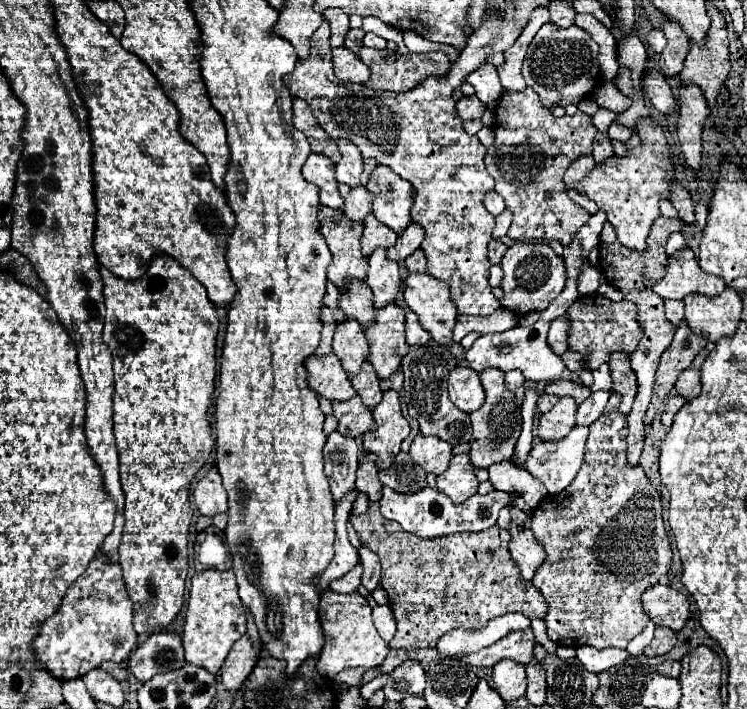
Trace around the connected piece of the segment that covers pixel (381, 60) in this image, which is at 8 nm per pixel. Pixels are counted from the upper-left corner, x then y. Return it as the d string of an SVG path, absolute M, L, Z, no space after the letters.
M361 47L359 57L363 63L369 65L371 69L371 77L369 83L365 83L367 87L375 89L375 91L409 91L413 87L417 87L423 79L431 77L431 75L445 75L451 67L449 55L443 51L431 51L431 53L409 53L409 55L401 55L389 49L373 49L373 47Z

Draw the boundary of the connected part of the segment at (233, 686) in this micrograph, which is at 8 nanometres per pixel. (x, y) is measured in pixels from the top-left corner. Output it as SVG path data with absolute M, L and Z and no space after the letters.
M241 637L229 651L223 667L221 667L221 683L229 693L235 693L241 683L249 677L257 661L257 655L251 647L249 637Z

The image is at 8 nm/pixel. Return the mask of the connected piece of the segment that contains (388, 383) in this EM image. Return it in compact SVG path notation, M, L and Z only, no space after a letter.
M397 371L397 375L391 375L389 379L385 379L385 381L381 381L381 387L383 387L383 391L385 389L395 389L395 391L403 391L403 373L401 371Z

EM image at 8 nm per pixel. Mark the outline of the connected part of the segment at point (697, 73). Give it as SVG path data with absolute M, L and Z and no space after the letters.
M707 3L707 11L709 11L709 17L711 17L711 29L707 33L707 43L705 45L691 43L689 55L685 59L685 67L679 73L679 77L681 77L683 85L699 85L705 99L707 99L707 103L709 103L709 107L713 107L715 101L717 101L717 95L721 91L721 85L725 83L725 79L731 71L731 63L729 63L729 41L727 41L725 19L723 19L723 15L719 13L719 9L715 5Z

